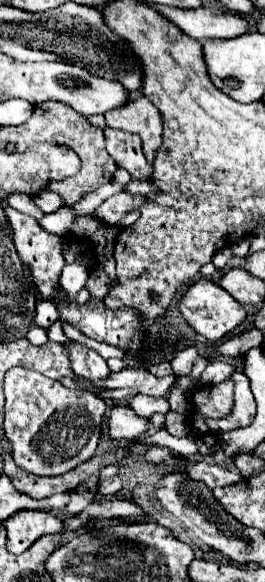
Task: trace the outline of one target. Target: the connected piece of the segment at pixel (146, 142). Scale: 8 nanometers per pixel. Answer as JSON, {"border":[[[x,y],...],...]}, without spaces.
{"border":[[[147,97],[131,101],[131,105],[125,105],[123,109],[105,113],[105,119],[107,127],[139,135],[147,161],[155,161],[157,149],[163,143],[163,127],[159,109],[155,109],[155,105]]]}

